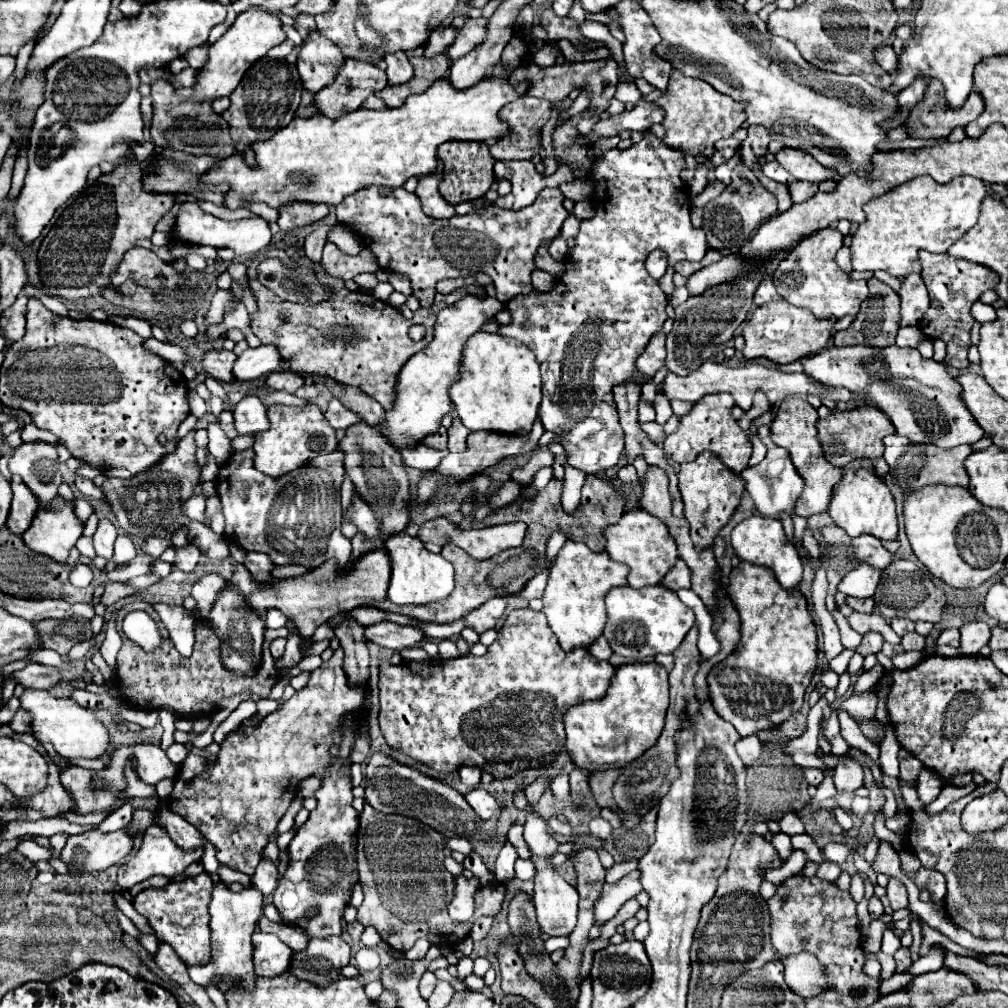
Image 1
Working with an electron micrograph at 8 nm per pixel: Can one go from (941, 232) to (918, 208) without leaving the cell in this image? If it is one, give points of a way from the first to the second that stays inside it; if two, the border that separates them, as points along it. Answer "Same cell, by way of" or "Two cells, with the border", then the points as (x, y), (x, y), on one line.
Same cell, by way of (923, 222)

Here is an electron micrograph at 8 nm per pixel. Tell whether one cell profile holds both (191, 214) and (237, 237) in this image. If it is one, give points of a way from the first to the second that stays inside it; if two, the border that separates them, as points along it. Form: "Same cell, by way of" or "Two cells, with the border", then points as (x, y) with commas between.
Same cell, by way of (211, 234)

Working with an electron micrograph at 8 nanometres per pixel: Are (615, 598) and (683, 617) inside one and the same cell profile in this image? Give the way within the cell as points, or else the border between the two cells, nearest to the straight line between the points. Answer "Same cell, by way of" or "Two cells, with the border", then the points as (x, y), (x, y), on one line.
Same cell, by way of (635, 613), (673, 617)

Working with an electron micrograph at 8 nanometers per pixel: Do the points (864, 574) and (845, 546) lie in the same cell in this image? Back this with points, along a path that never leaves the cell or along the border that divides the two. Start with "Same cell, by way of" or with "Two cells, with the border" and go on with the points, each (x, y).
Two cells, with the border (837, 591), (838, 584), (845, 576), (845, 573), (853, 570), (859, 563), (871, 564), (874, 568), (879, 568), (881, 571)

